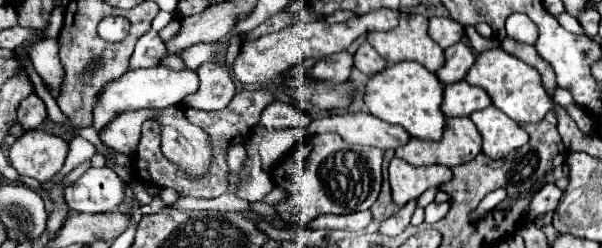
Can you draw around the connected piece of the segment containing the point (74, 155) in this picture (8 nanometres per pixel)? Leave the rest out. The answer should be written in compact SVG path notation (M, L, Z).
M75 137L71 143L69 143L69 155L67 155L67 159L65 159L65 165L63 165L63 169L53 177L53 179L49 179L49 181L45 181L41 187L43 187L43 191L47 193L49 189L51 189L51 185L53 183L57 183L57 181L61 181L67 173L71 173L71 169L73 167L77 167L77 165L81 165L85 159L89 161L97 151L95 151L95 147L89 143L89 141L85 141L83 137Z

